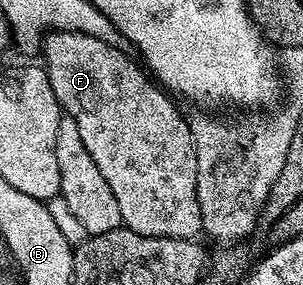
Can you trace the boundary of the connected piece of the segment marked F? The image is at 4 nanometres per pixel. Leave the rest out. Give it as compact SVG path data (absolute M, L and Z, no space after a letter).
M66 29L50 32L44 41L45 61L43 61L43 68L49 76L55 99L67 116L73 120L75 127L79 127L79 136L83 139L83 147L87 147L91 159L95 159L95 167L99 169L99 175L103 175L103 179L107 181L107 187L111 187L111 195L115 195L115 203L119 203L122 226L139 235L196 238L202 232L199 201L196 199L196 147L190 122L185 121L184 115L173 106L174 98L162 86L154 83L150 74L138 62L137 66L123 50L116 49L118 47L116 44L101 41L98 37L92 37L86 33L72 33Z

